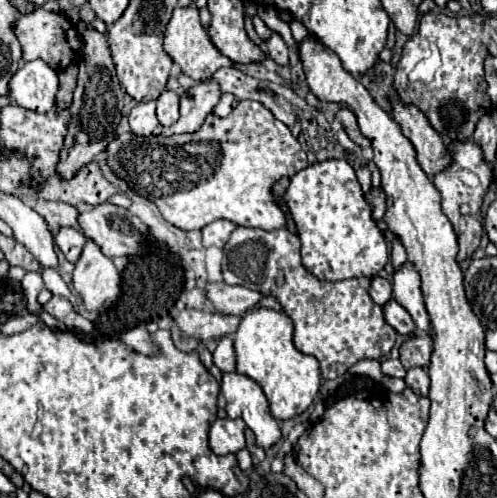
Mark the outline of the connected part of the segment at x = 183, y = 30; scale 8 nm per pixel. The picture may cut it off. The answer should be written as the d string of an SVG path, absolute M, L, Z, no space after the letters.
M186 6L186 8L176 8L172 12L172 18L168 22L166 34L164 34L164 50L170 54L170 58L174 62L180 64L182 72L188 74L194 80L204 80L210 74L214 74L218 68L222 66L230 66L232 62L228 58L224 58L210 42L208 38L208 30L202 26L200 16L198 16L198 8L194 6Z

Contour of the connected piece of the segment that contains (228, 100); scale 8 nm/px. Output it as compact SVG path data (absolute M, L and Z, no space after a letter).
M222 94L222 96L220 96L220 102L214 106L212 114L220 116L220 118L226 118L226 116L232 112L232 100L234 100L232 94Z

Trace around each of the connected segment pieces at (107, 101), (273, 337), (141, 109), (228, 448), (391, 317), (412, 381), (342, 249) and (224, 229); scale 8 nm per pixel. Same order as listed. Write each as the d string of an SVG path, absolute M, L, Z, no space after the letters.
M86 24L80 28L80 36L84 40L84 62L82 68L86 70L86 80L78 82L74 92L74 102L70 106L70 120L68 120L68 136L60 150L60 160L56 164L56 172L62 180L72 180L84 166L88 166L106 146L116 138L116 124L122 116L124 108L124 92L120 80L114 70L112 54L108 50L106 36L100 34L96 28Z
M252 308L240 318L238 330L234 334L236 372L260 384L268 398L270 412L278 420L288 420L306 412L320 390L318 360L296 350L292 332L294 324L284 312L270 308Z
M142 102L136 104L128 116L130 128L136 136L150 136L160 128L160 122L156 118L156 104L154 102Z
M216 420L210 428L210 448L214 454L218 456L226 456L226 454L236 454L238 450L244 448L244 428L246 424L240 420Z
M396 300L388 302L388 306L384 306L384 316L386 316L386 322L388 322L398 334L408 336L408 334L412 334L412 332L416 330L410 314L408 314Z
M410 368L408 374L406 374L406 386L418 394L418 396L426 396L428 394L428 388L430 388L430 378L426 374L424 368Z
M326 160L300 170L284 196L302 242L302 262L320 280L374 278L388 262L388 246L372 220L356 174L346 160Z
M214 220L212 224L202 228L202 242L204 242L204 246L224 248L224 244L228 242L228 238L230 238L234 228L236 228L236 224L230 222L230 220Z

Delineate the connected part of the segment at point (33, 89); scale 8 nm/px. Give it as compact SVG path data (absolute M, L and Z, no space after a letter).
M44 60L24 62L12 76L10 98L14 98L22 108L44 114L50 112L56 102L58 84L58 72Z

